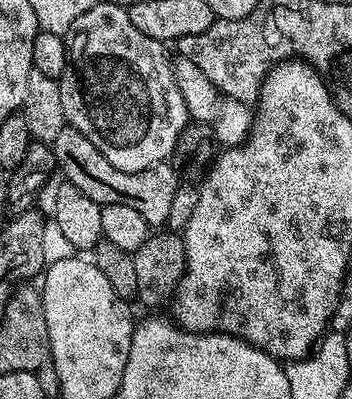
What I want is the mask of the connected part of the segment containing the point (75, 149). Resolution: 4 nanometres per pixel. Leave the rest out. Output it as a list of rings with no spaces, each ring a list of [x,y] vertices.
[[[71,126],[64,127],[62,134],[58,134],[58,138],[50,142],[50,147],[59,175],[64,175],[61,177],[67,183],[78,186],[82,194],[94,198],[94,202],[102,206],[114,202],[119,202],[121,206],[131,206],[132,209],[138,210],[138,214],[142,214],[142,218],[146,218],[150,226],[167,225],[174,194],[182,185],[182,177],[171,163],[155,164],[152,168],[137,172],[123,172],[110,166],[98,146],[94,146],[94,142],[86,138],[86,134],[78,134],[78,130]]]

